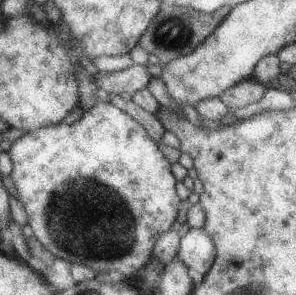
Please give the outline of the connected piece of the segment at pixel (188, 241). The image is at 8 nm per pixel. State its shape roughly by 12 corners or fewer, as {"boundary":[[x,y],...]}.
{"boundary":[[206,228],[183,237],[179,257],[207,276],[219,249]]}

